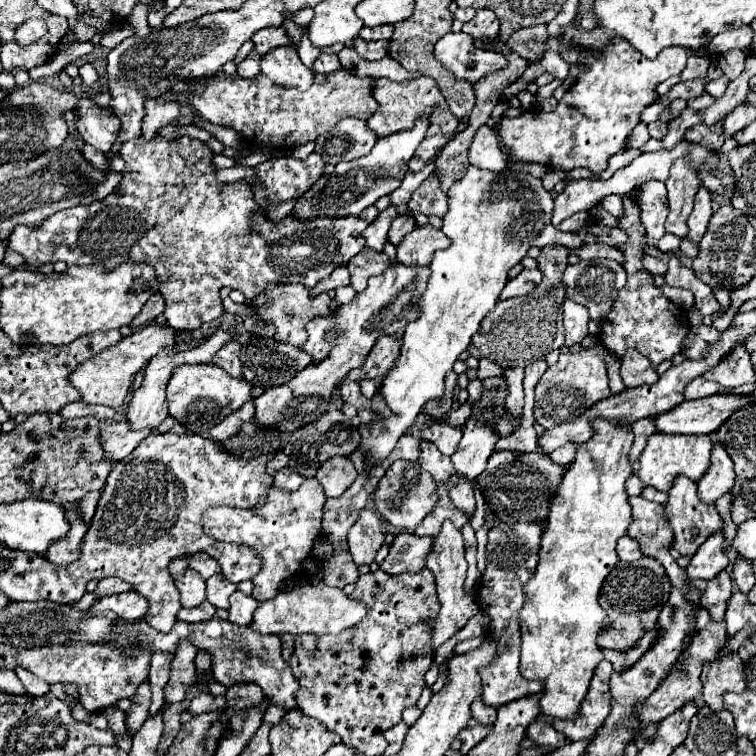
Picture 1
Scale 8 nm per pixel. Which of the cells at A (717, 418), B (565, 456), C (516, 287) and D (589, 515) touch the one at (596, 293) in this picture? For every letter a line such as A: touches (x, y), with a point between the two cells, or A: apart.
A: apart
B: apart
C: apart
D: apart

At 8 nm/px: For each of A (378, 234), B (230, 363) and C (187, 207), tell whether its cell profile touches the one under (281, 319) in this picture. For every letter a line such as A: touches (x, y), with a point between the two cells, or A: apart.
A: apart
B: apart
C: touches (294, 284)

